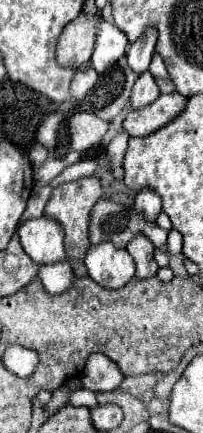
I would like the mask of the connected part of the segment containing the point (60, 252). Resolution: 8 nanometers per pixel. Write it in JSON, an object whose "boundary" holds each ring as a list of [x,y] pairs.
{"boundary":[[[46,216],[32,218],[20,224],[18,228],[20,244],[24,252],[40,264],[52,264],[52,262],[69,261],[77,276],[88,275],[87,269],[82,262],[70,260],[64,252],[64,234],[62,228],[54,222],[48,220]]]}

